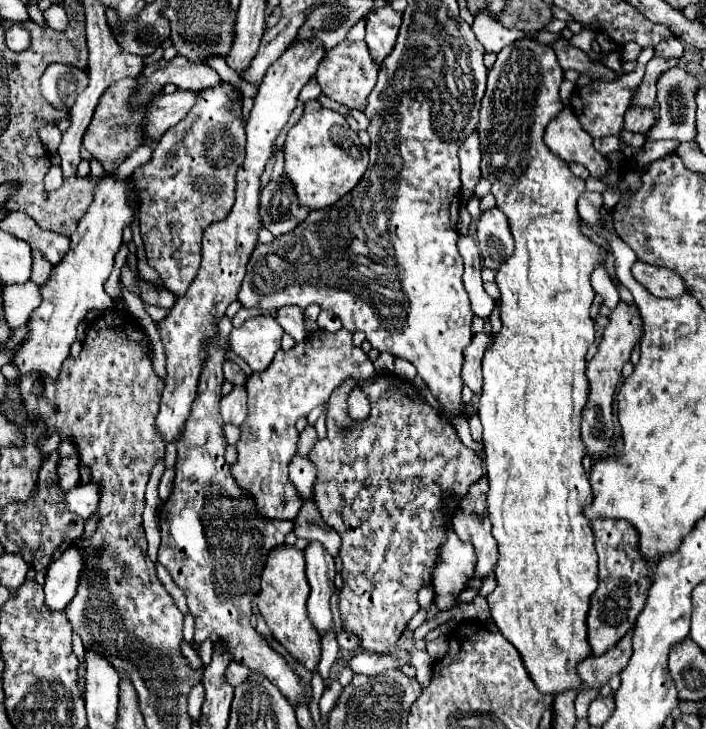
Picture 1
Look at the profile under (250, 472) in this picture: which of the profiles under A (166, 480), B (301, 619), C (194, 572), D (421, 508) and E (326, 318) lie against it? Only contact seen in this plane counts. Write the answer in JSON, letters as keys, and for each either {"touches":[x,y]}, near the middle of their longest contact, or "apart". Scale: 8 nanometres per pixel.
{"A":"apart","B":"apart","C":{"touches":[254,500]},"D":{"touches":[349,378]},"E":{"touches":[330,331]}}

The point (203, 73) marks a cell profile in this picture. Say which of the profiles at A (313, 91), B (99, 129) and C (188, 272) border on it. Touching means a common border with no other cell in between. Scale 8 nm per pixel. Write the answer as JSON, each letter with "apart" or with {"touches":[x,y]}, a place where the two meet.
{"A":"apart","B":{"touches":[133,94]},"C":{"touches":[210,85]}}

